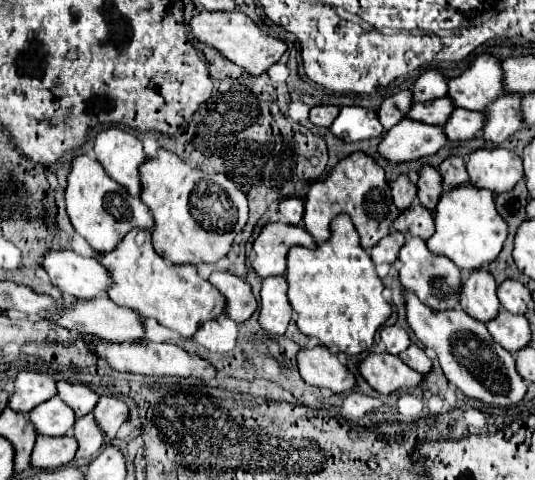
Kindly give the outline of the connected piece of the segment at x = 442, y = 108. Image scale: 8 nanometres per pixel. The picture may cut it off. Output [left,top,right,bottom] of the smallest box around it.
[406,99,454,125]

